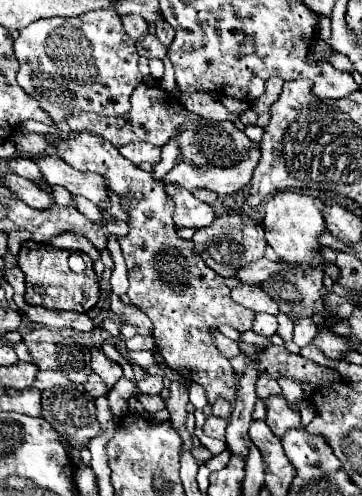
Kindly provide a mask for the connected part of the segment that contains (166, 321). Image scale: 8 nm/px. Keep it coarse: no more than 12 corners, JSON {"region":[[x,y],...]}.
{"region":[[88,131],[68,165],[126,197],[128,297],[164,363],[234,401],[212,329],[252,329],[190,239],[164,183]]}

